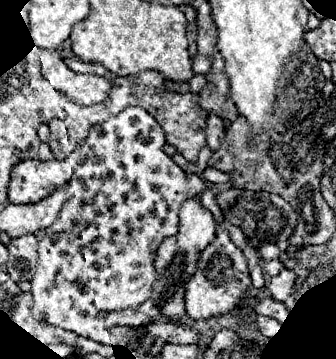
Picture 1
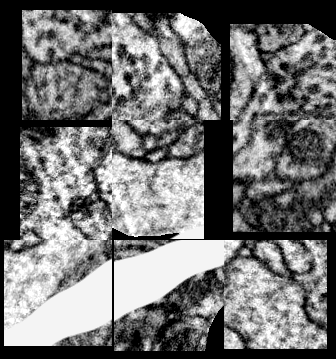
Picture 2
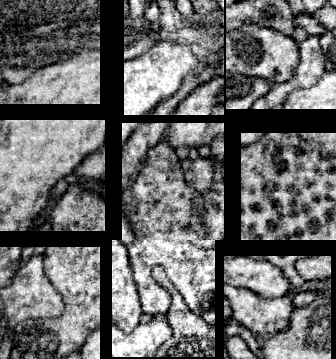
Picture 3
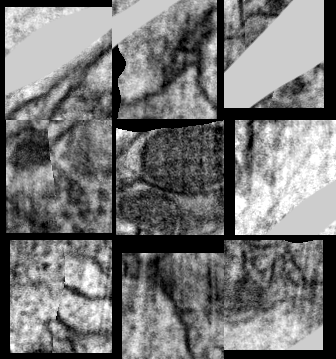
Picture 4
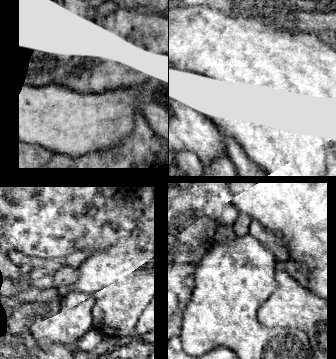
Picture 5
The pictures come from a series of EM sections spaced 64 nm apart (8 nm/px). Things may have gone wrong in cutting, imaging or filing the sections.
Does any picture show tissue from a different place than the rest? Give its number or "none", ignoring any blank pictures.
none

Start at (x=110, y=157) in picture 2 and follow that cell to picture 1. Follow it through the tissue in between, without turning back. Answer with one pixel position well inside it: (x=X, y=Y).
(x=31, y=180)

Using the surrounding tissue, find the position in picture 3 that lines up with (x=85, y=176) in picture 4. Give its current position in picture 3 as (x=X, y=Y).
(x=280, y=174)

